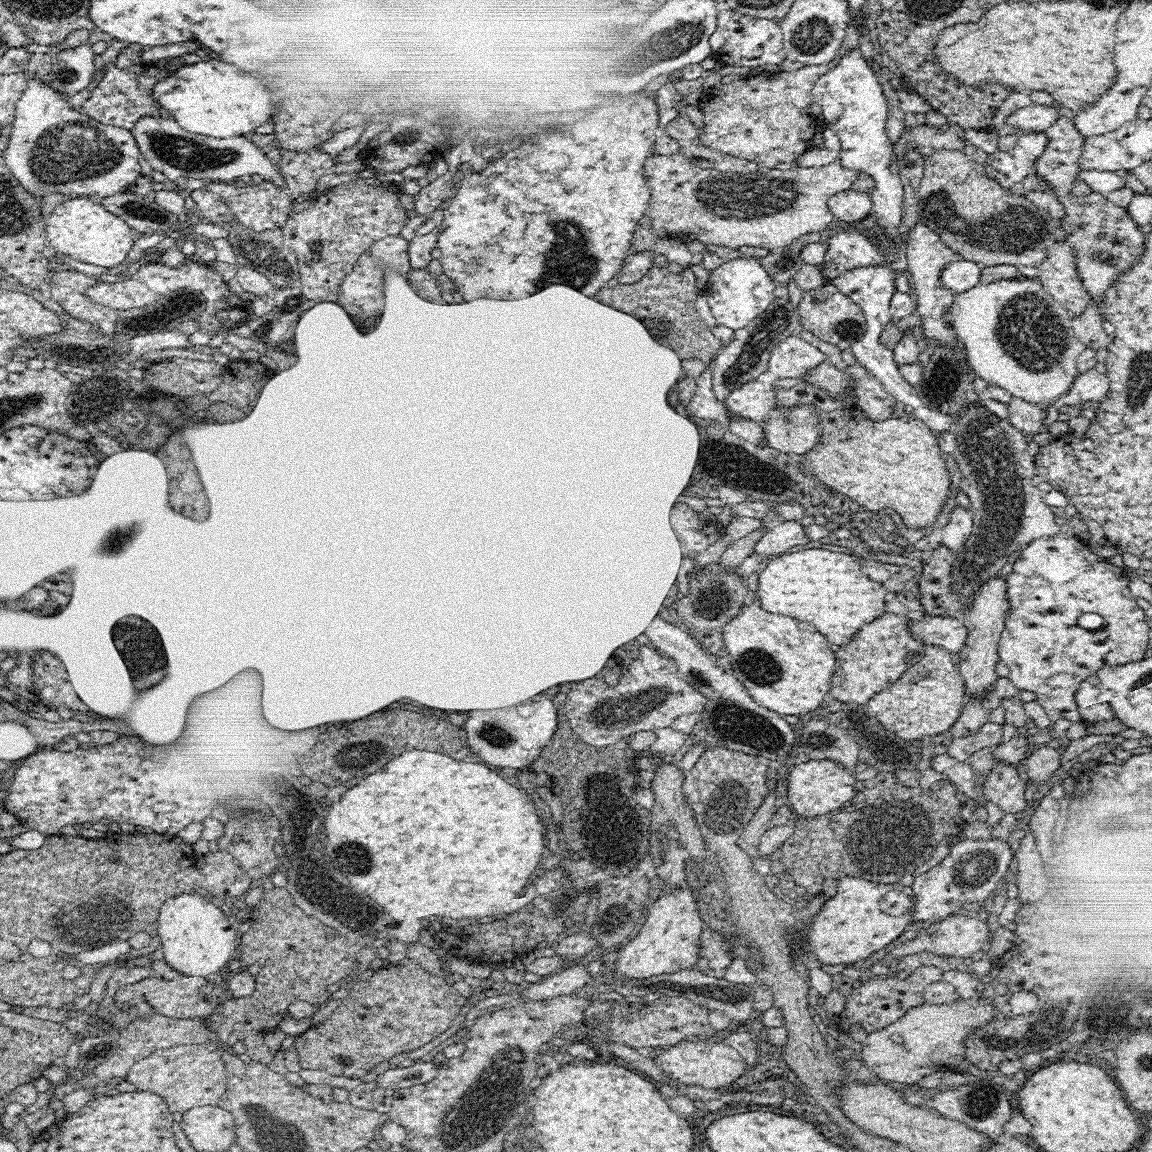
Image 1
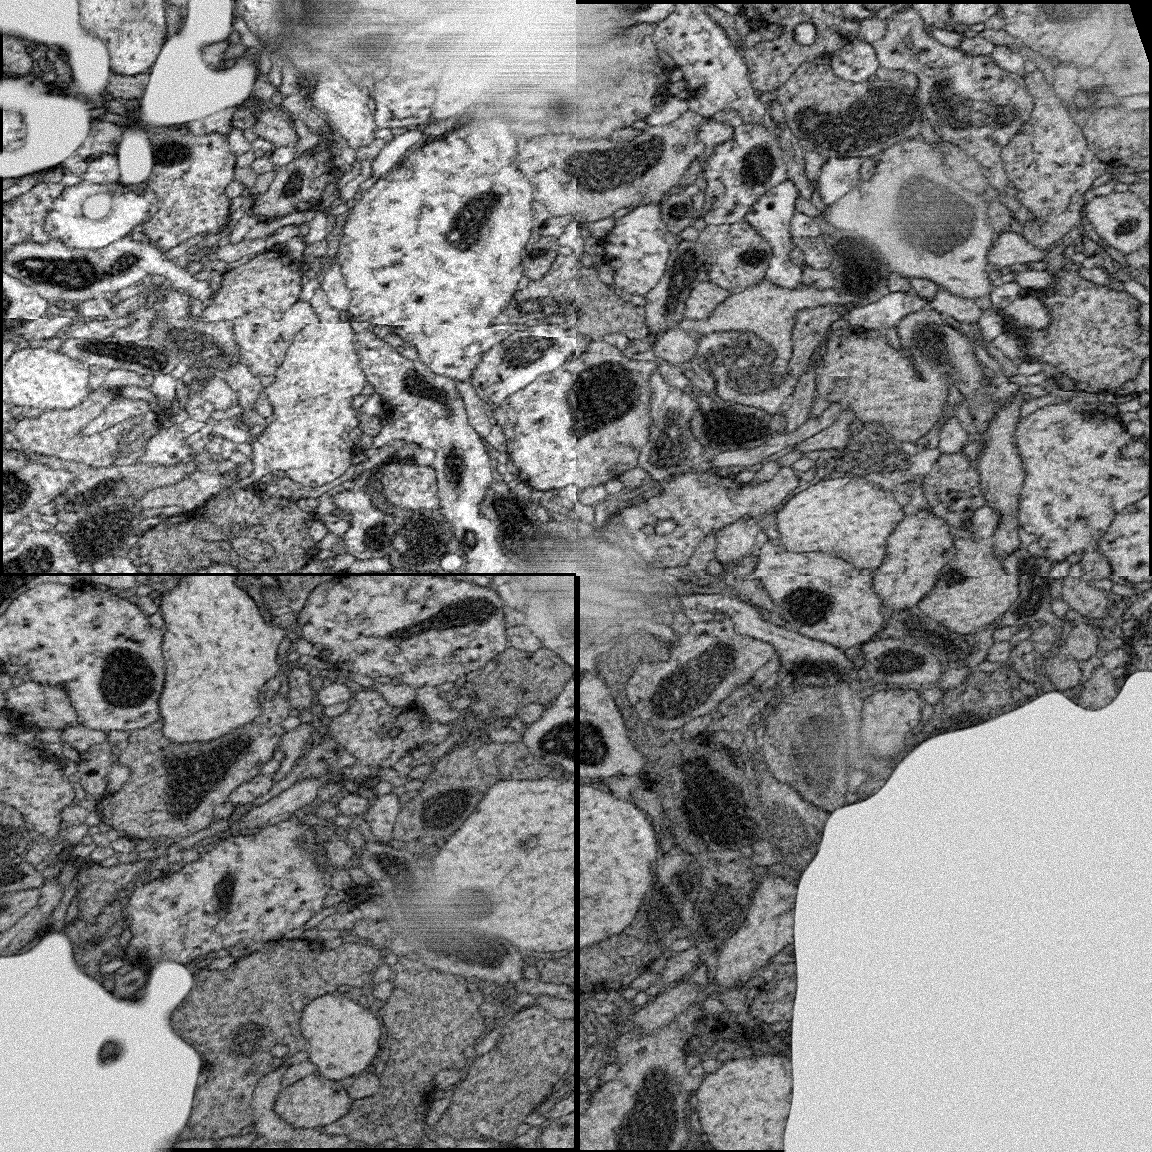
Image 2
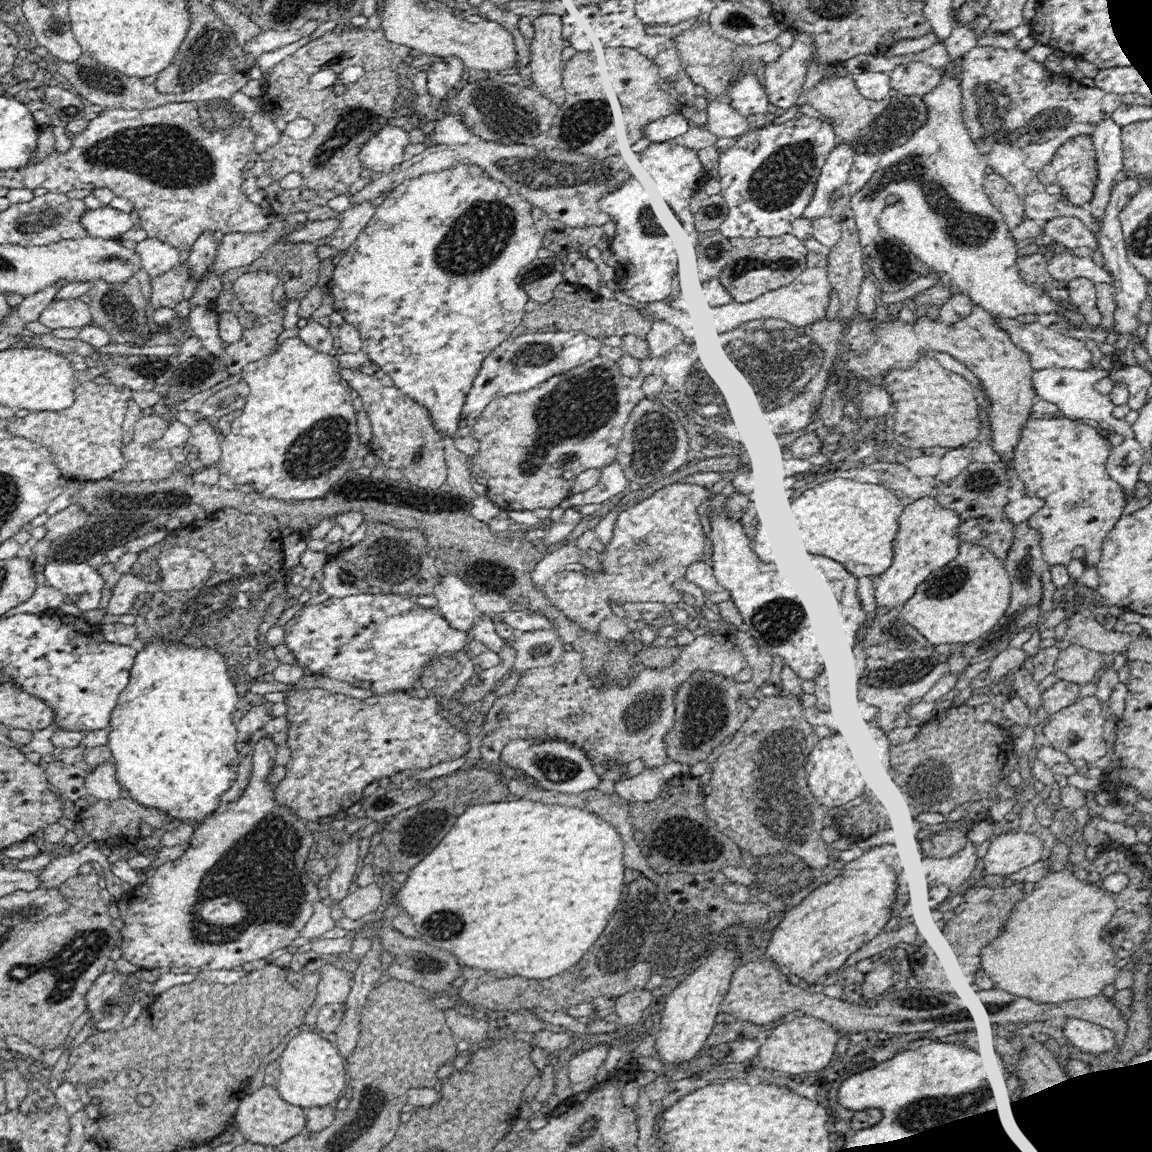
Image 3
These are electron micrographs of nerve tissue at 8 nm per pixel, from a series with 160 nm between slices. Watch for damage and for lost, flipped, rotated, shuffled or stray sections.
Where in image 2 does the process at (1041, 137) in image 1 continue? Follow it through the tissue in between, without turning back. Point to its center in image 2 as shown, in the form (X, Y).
(856, 61)

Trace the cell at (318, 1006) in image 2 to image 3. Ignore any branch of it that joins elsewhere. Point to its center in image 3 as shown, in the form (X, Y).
(311, 1072)

